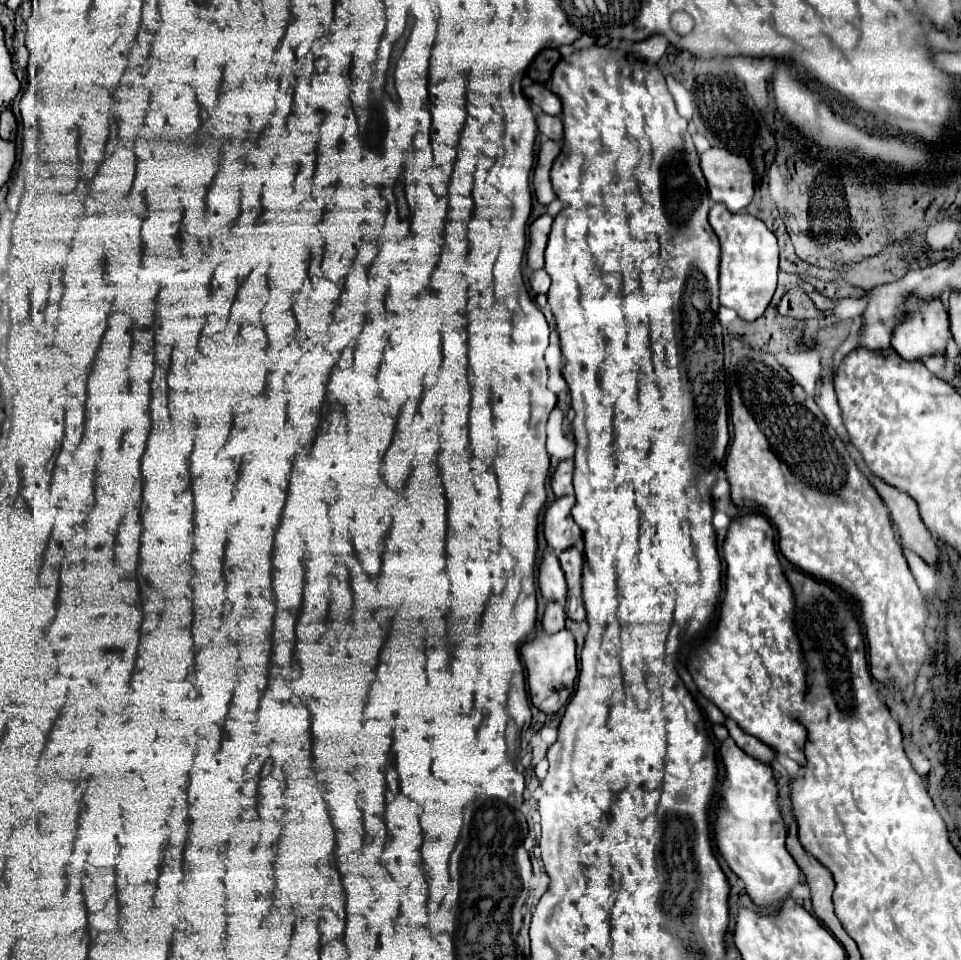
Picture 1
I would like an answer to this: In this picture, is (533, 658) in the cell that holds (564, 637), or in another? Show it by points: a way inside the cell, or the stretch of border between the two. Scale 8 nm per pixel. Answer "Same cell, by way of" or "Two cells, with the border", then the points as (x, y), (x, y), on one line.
Same cell, by way of (544, 643)

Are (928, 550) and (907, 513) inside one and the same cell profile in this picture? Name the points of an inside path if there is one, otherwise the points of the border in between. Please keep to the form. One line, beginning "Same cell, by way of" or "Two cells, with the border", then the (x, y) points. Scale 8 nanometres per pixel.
Same cell, by way of (917, 532)

